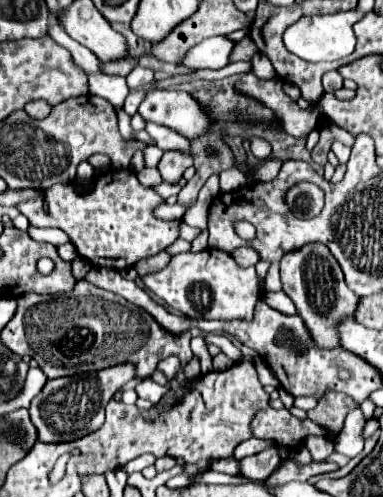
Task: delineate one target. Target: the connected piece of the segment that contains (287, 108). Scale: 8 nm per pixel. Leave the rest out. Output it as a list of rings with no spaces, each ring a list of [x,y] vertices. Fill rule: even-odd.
[[[249,72],[237,82],[235,88],[241,90],[243,94],[249,94],[249,96],[261,100],[263,104],[267,104],[275,112],[275,116],[279,116],[279,120],[283,122],[283,130],[295,138],[307,136],[317,126],[319,108],[309,106],[307,110],[301,110],[297,106],[297,102],[291,100],[283,92],[283,80],[281,78],[261,80]]]

